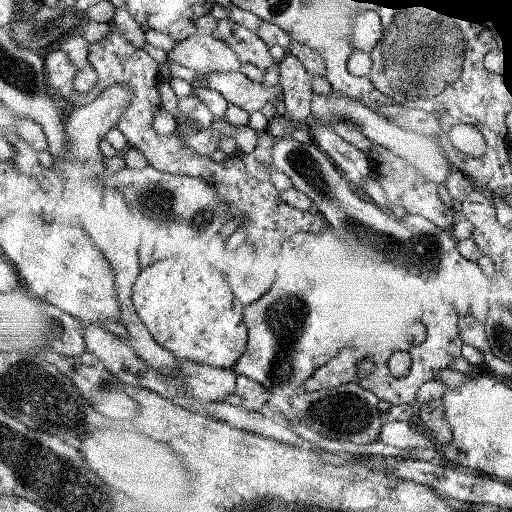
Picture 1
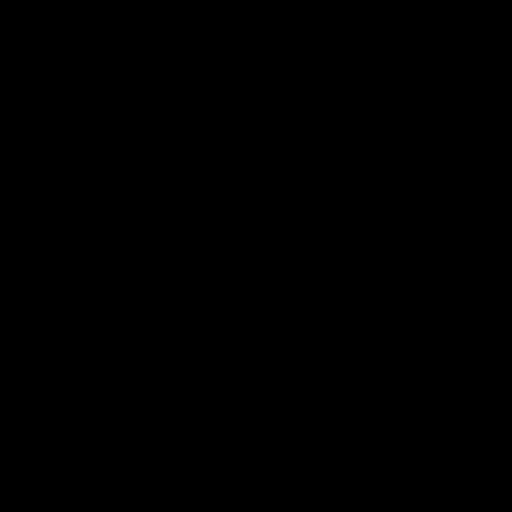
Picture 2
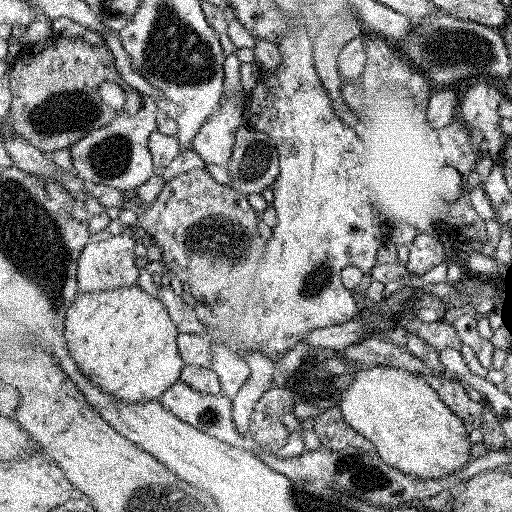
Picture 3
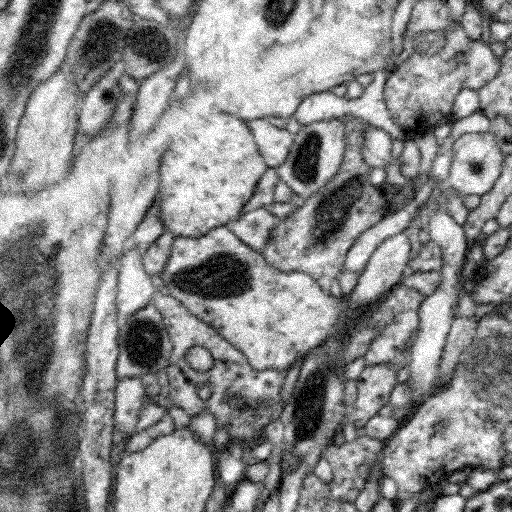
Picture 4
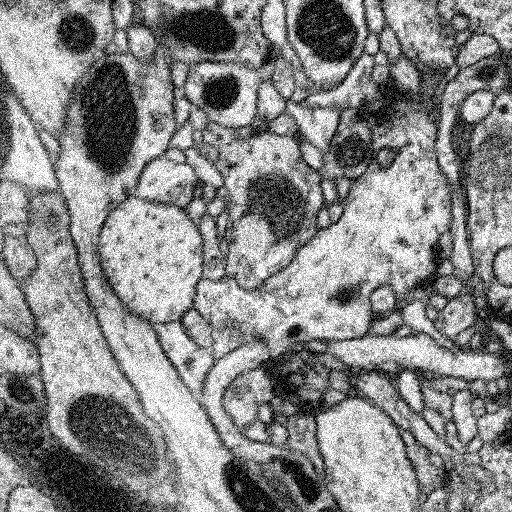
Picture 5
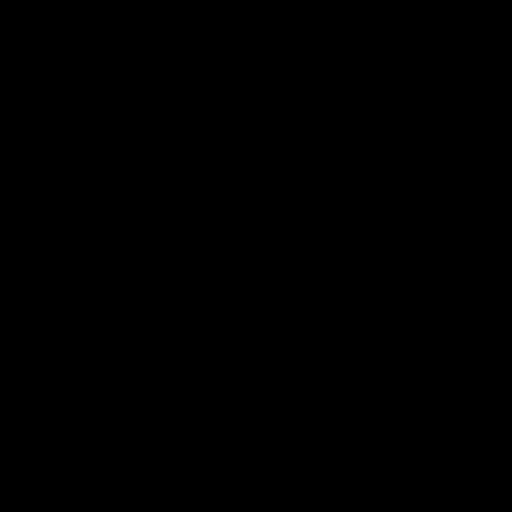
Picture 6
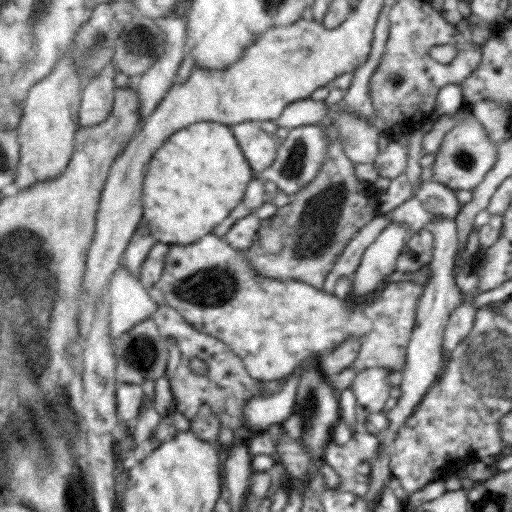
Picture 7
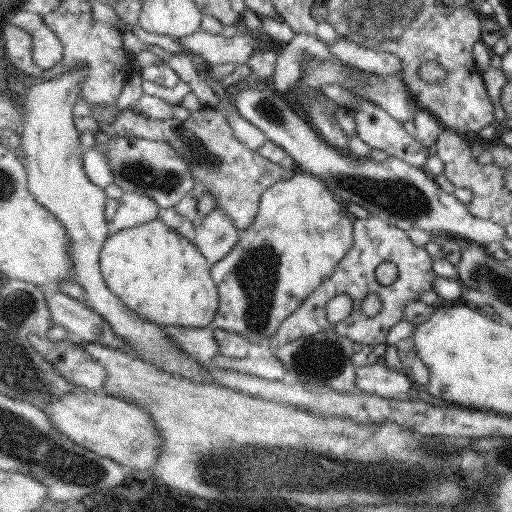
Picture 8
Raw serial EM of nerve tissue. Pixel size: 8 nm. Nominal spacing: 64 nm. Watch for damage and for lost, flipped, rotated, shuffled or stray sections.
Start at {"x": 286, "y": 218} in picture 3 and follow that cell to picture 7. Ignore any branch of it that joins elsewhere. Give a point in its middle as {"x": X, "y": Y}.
{"x": 274, "y": 327}

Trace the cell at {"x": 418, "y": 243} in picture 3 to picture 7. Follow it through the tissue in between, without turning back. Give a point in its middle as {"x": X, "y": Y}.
{"x": 344, "y": 459}

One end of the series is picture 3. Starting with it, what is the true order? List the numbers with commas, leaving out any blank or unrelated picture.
3, 5, 7, 4, 8, 1

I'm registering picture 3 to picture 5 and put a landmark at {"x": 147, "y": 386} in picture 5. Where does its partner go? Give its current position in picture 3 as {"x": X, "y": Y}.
{"x": 180, "y": 456}

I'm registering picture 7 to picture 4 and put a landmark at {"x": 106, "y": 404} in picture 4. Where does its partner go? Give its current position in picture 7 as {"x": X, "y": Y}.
{"x": 106, "y": 417}

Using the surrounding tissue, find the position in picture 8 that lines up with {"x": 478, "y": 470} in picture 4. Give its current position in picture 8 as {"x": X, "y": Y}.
{"x": 477, "y": 40}

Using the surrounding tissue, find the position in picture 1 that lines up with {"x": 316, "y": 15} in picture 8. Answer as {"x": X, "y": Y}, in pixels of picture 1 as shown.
{"x": 355, "y": 68}

